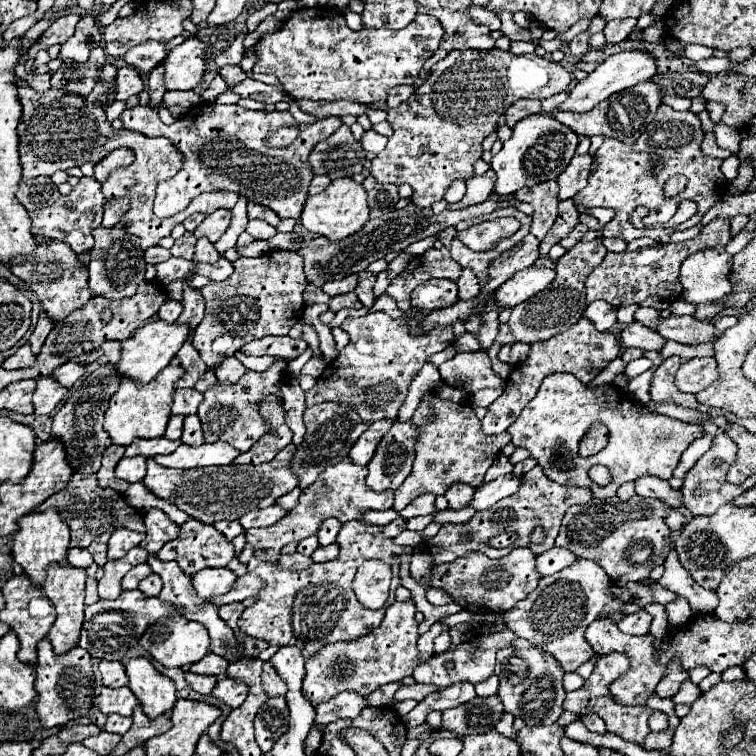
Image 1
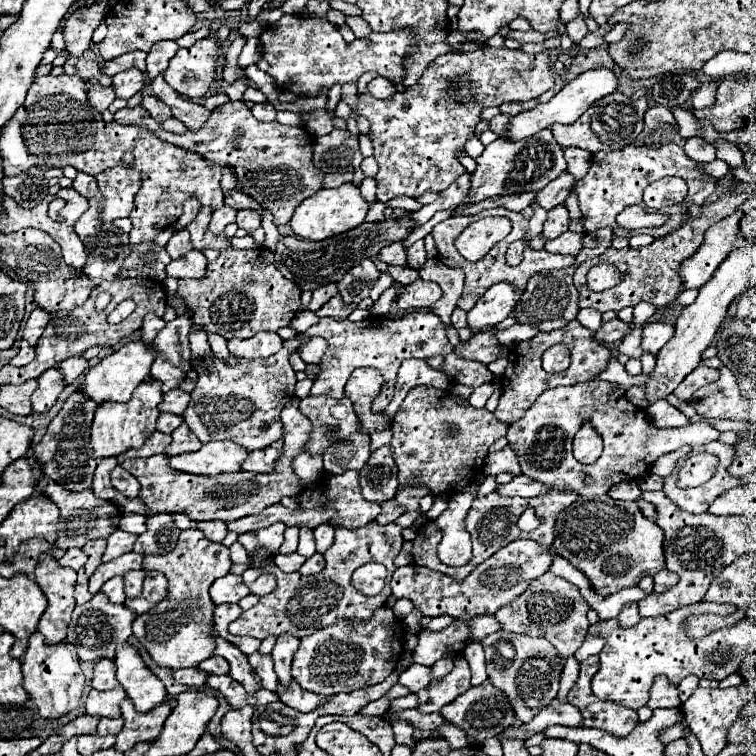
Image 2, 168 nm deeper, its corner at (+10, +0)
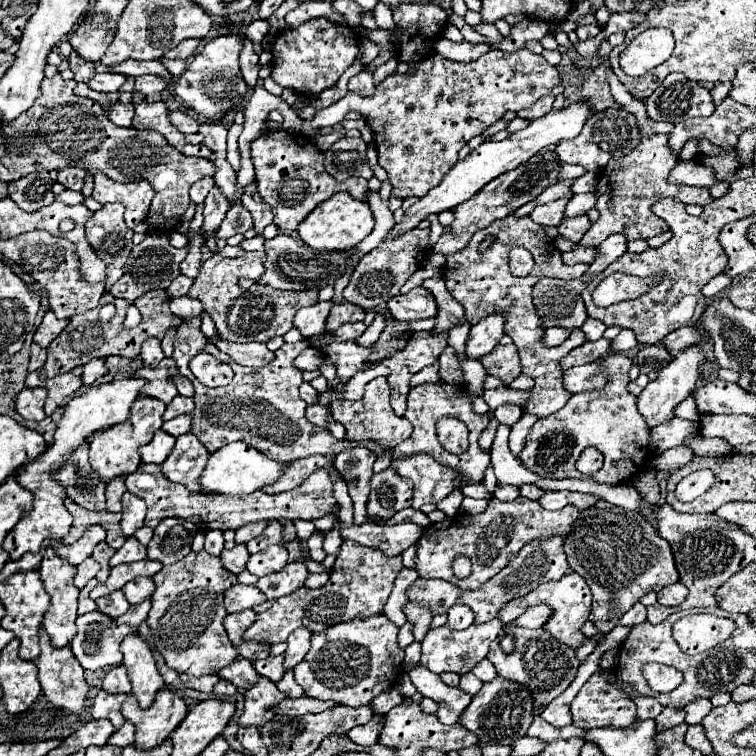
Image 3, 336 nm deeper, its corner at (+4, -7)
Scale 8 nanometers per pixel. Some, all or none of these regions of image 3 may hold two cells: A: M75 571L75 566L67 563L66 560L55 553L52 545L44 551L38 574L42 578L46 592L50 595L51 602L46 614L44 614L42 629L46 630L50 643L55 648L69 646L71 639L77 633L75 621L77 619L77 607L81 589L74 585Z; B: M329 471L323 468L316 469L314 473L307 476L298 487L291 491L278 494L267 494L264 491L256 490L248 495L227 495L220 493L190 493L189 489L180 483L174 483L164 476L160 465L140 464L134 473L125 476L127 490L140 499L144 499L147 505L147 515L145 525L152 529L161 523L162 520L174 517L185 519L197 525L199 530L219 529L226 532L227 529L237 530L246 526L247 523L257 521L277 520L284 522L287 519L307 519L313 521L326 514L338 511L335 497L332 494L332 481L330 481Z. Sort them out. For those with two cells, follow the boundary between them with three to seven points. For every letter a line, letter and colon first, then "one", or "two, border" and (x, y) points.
A: one
B: one

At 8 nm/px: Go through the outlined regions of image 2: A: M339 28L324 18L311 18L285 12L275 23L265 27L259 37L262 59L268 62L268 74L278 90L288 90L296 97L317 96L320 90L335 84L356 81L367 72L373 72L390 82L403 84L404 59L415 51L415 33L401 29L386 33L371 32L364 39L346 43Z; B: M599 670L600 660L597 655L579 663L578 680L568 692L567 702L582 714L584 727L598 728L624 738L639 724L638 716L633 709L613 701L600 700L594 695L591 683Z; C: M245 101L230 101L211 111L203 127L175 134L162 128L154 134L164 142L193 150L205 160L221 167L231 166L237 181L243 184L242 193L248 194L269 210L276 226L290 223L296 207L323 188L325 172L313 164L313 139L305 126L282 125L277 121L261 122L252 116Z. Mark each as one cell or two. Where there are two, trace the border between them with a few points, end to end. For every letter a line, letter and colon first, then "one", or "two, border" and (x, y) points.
A: one
B: one
C: one

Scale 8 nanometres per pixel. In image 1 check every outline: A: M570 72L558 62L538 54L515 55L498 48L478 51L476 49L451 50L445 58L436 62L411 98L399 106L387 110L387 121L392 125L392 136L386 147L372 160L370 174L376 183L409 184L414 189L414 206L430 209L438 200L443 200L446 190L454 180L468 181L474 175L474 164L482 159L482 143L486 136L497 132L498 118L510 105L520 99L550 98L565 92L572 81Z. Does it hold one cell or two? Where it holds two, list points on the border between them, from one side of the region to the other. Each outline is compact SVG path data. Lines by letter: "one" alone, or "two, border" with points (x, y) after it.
A: one

